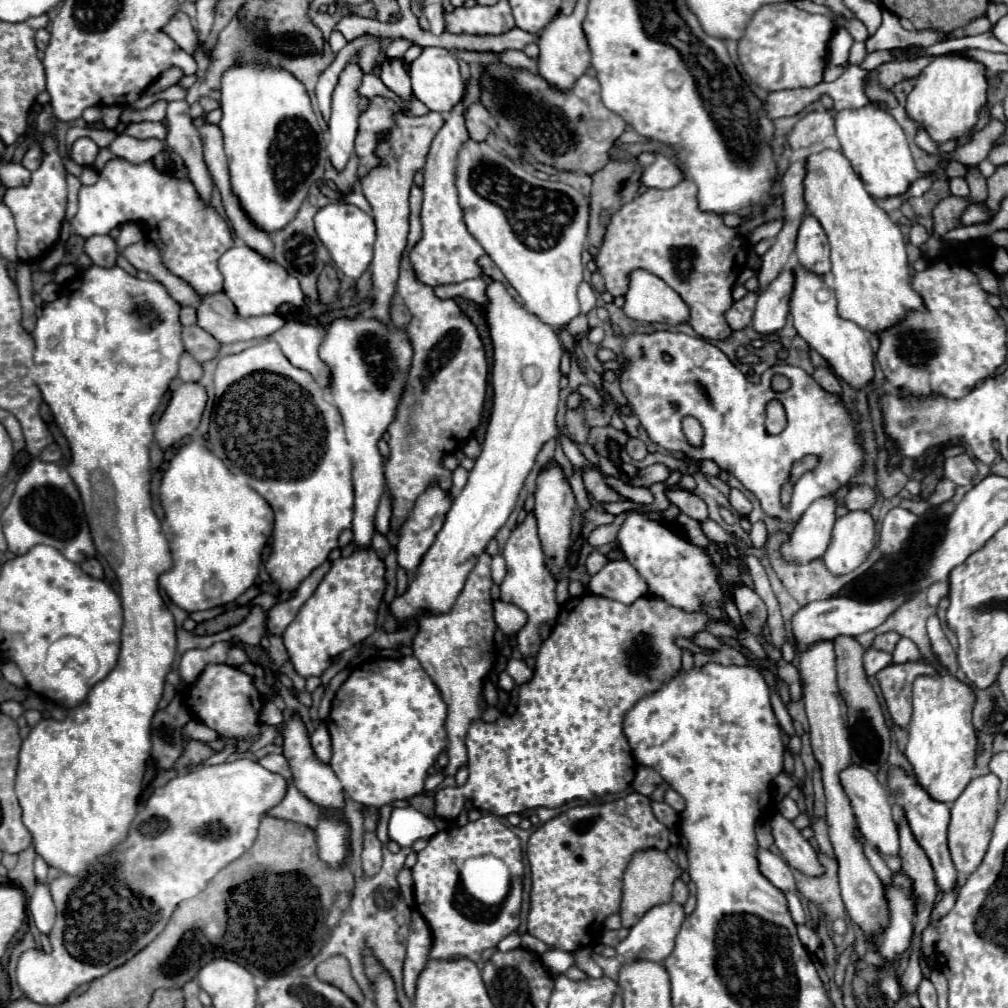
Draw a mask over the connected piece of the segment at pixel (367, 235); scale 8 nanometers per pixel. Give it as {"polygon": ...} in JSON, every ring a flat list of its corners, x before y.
{"polygon":[[336,202,336,204,324,206,316,212,314,228,316,228,316,234,318,234,320,242,330,252,336,268,340,268,348,278,358,280,368,270,370,260,372,260,372,244,374,244,374,238,376,238,372,216,364,214,356,206]]}

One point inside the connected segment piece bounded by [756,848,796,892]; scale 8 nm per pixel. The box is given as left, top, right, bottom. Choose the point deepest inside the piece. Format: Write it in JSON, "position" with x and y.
{"position":[773,867]}

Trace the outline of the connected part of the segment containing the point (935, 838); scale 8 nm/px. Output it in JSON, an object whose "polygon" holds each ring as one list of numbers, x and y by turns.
{"polygon":[[894,768,894,770,890,772,890,792,892,792,896,804,900,804,900,806,904,808,914,838,918,840,918,844,924,848,924,852,928,854,928,858,930,858,930,862,932,862,938,890,940,890,940,892,952,892,952,890,956,888,958,872,956,872,956,868,954,868,954,862,952,862,952,858,950,858,948,844,946,844,946,830,948,830,948,822,950,822,950,808,948,808,946,804,942,804,942,802,932,800,932,798,922,790,922,786,916,784,916,780,914,780,912,776,906,776,904,770,900,770,900,768]]}

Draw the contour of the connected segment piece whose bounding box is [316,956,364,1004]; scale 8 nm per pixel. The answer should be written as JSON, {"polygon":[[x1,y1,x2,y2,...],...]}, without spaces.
{"polygon":[[332,956,324,962,320,962,316,966,316,976,322,980,322,982,328,982,336,988,340,988,348,998,352,998,356,1004,362,1004,364,1002,364,994,362,990,358,988,356,980,352,978,350,974,350,964,344,956]]}

